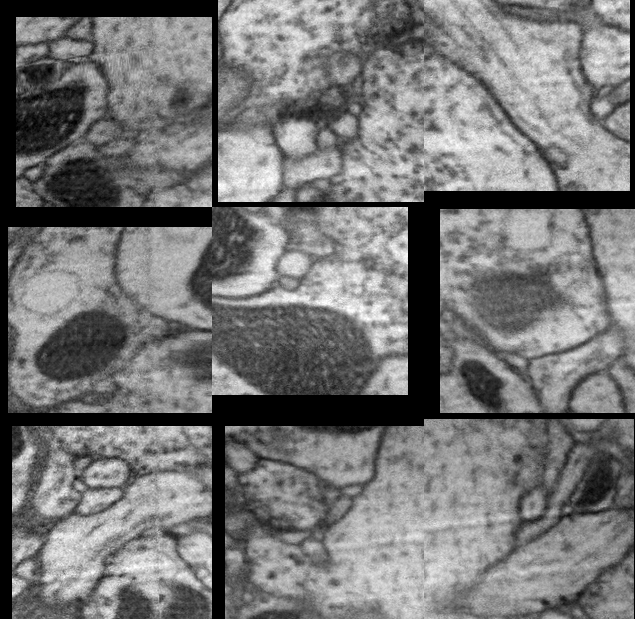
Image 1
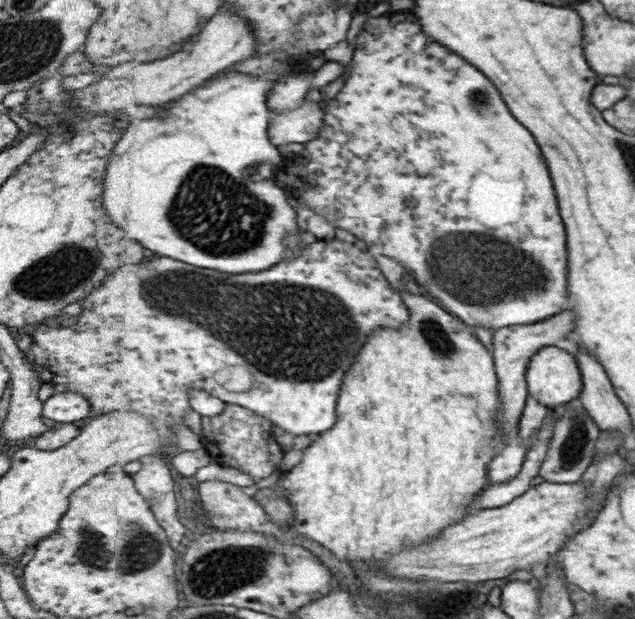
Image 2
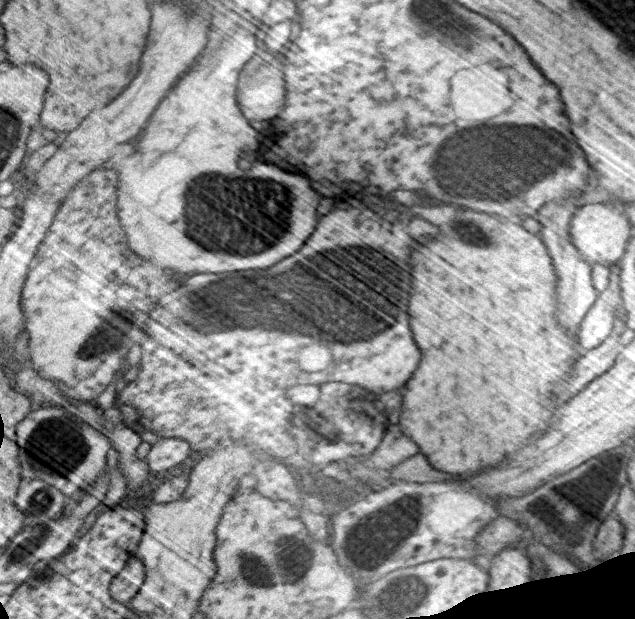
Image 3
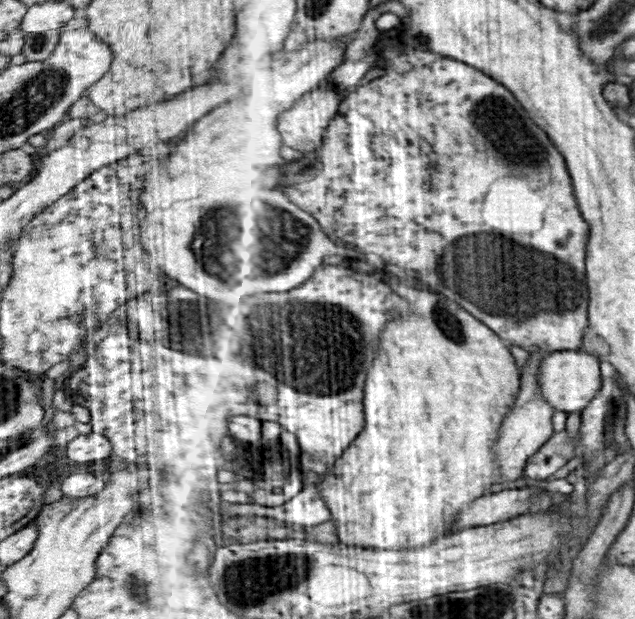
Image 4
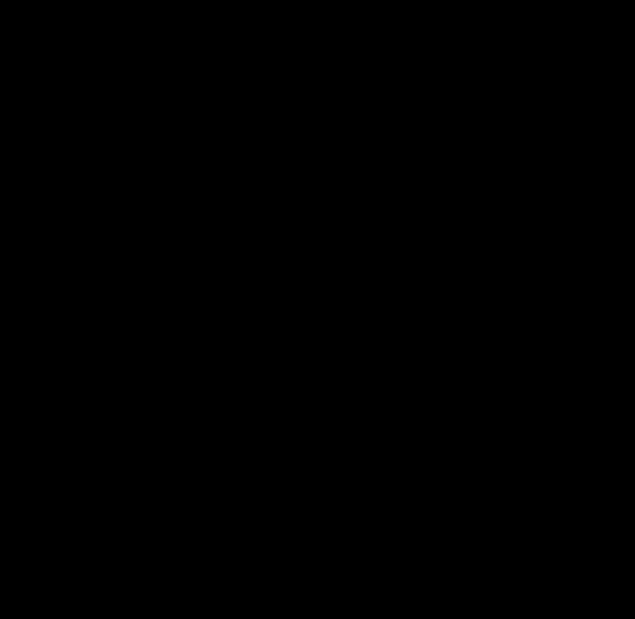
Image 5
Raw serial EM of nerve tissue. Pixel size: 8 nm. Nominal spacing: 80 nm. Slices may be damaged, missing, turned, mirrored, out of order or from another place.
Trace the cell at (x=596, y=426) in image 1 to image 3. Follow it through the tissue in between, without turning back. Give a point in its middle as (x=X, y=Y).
(x=601, y=234)

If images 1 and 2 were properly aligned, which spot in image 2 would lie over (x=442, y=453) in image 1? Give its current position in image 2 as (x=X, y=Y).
(x=420, y=413)

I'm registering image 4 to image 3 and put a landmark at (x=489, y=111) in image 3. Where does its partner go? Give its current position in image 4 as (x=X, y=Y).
(x=518, y=225)

